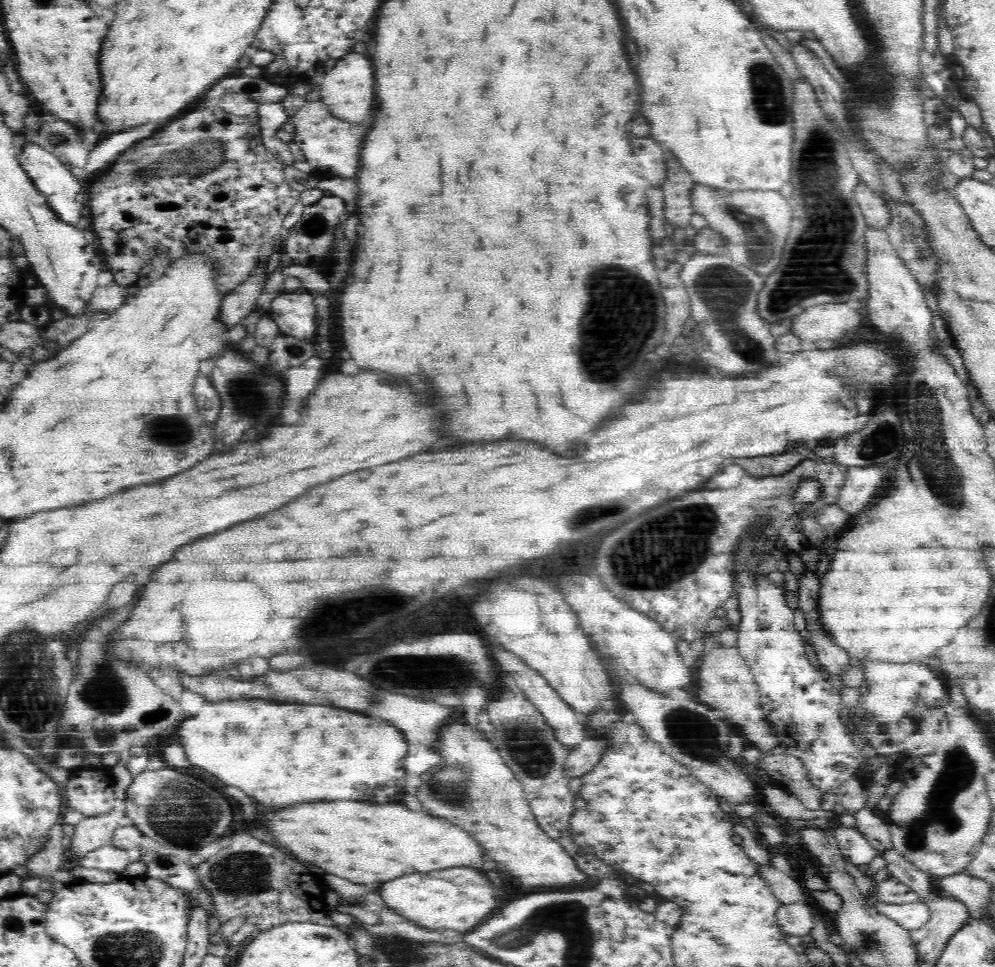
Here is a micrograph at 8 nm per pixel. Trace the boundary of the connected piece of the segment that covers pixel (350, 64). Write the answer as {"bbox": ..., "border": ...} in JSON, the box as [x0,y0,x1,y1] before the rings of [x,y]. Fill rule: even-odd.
{"bbox":[320,54,374,124],"border":[[[352,54],[352,56],[343,56],[342,60],[328,72],[324,74],[324,80],[320,86],[320,100],[326,104],[332,116],[360,124],[366,118],[372,116],[374,108],[374,72],[372,72],[372,62],[366,56]]]}

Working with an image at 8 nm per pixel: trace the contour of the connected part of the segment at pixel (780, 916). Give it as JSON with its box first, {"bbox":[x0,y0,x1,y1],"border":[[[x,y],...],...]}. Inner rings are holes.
{"bbox":[774,902,813,939],"border":[[[807,902],[782,903],[774,918],[786,934],[808,939],[808,934],[813,929],[812,909]]]}

